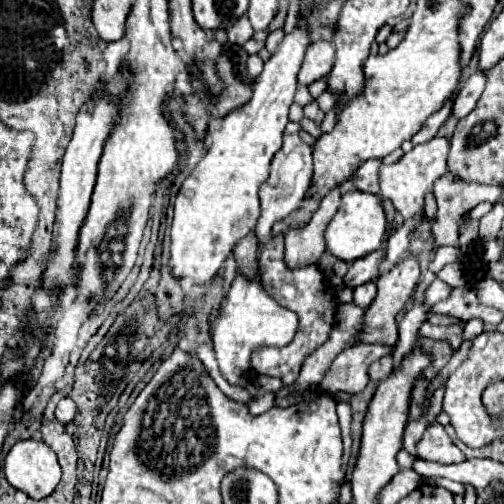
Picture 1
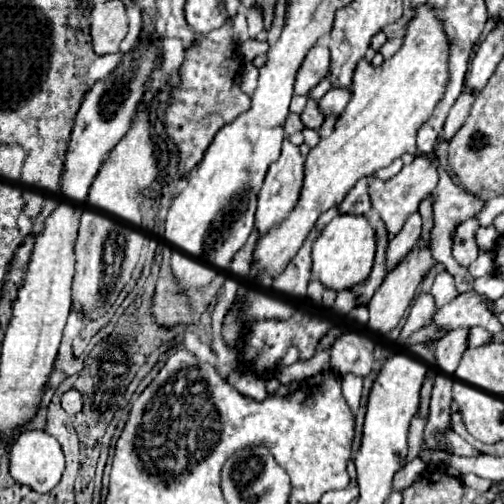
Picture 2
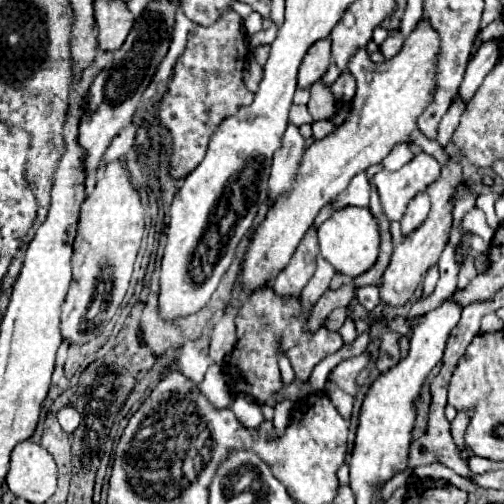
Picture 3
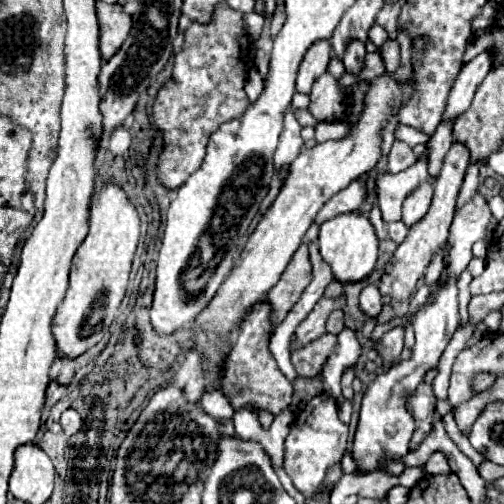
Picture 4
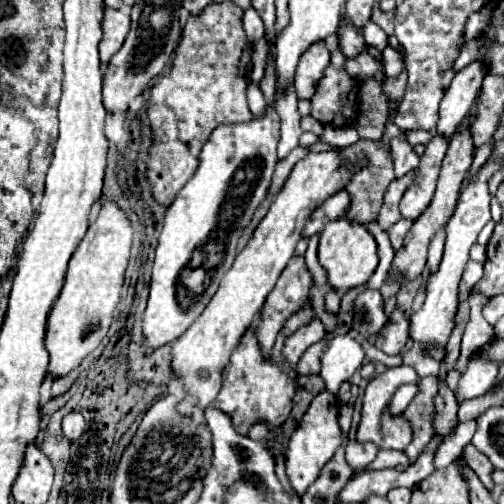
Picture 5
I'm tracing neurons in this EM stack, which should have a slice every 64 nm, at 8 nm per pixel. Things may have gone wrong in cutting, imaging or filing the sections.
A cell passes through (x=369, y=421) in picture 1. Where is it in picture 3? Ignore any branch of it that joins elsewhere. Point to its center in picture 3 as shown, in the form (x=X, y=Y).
(x=386, y=421)

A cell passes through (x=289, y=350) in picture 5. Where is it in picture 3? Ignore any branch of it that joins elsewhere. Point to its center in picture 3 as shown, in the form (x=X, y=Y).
(x=333, y=299)

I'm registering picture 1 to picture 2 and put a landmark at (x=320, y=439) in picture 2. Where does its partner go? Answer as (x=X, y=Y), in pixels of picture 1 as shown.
(x=314, y=455)

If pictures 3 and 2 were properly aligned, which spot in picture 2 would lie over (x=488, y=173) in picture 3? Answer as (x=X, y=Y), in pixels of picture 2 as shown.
(x=483, y=184)

